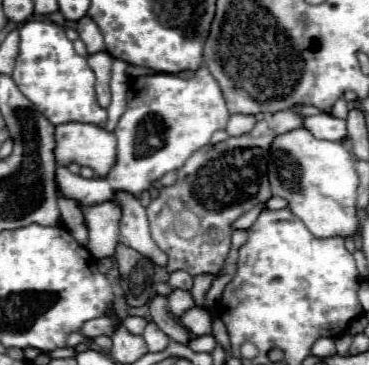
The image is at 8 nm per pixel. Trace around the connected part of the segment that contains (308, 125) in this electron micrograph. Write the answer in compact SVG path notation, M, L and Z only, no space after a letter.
M316 114L302 122L302 128L306 128L312 136L324 138L324 140L342 140L346 138L346 120L328 116L328 114Z

